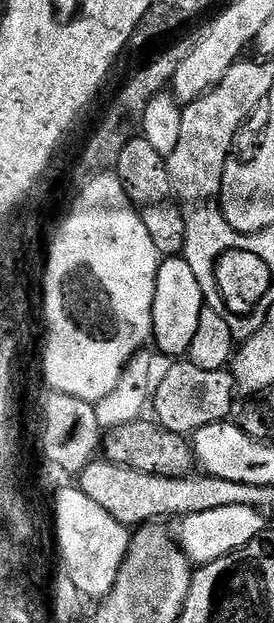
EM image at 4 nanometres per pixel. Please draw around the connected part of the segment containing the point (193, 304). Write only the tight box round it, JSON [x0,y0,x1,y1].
[152,256,206,359]

